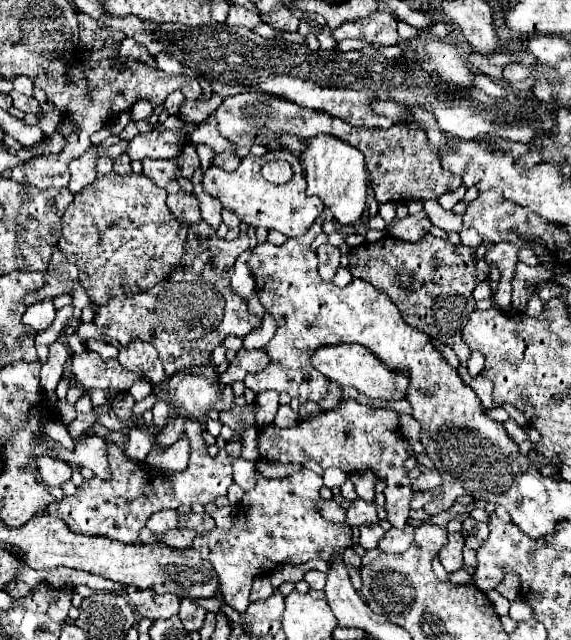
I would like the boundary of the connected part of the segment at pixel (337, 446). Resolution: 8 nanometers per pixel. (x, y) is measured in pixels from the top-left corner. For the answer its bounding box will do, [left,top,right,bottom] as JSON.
[219,400,415,529]

